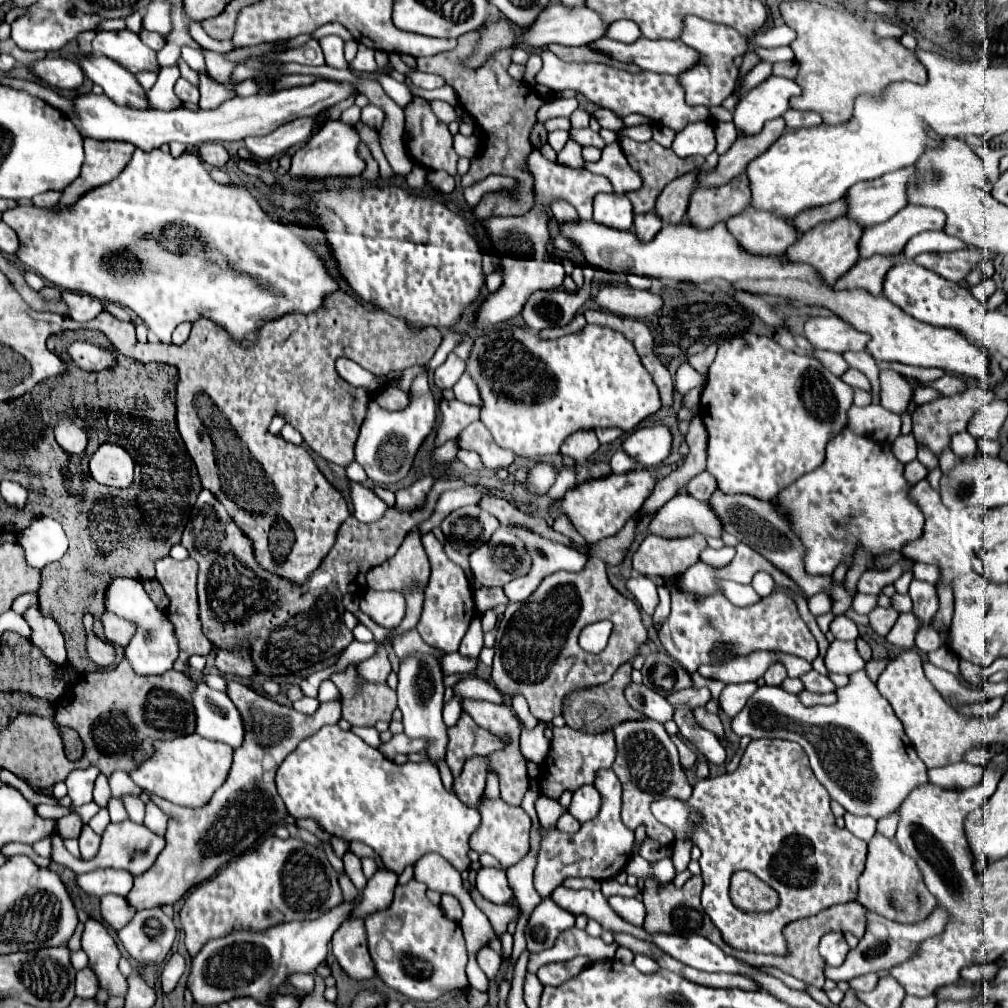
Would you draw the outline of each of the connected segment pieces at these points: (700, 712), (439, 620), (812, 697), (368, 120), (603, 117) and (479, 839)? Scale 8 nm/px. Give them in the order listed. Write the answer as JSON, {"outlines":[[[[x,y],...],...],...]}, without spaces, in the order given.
{"outlines":[[[[696,707],[696,709],[694,709],[694,719],[696,719],[696,723],[698,723],[700,727],[716,733],[718,737],[724,737],[724,729],[722,729],[722,723],[720,723],[718,715],[708,713],[706,707]]],[[[434,533],[422,535],[422,545],[424,545],[428,559],[430,559],[432,575],[430,575],[430,583],[426,589],[428,603],[426,603],[426,609],[422,611],[422,617],[420,617],[420,623],[416,629],[428,645],[434,645],[446,653],[452,653],[452,651],[458,651],[460,641],[472,623],[472,617],[476,611],[474,595],[472,595],[470,583],[468,583],[462,567],[448,559],[442,543],[434,537]]],[[[802,691],[798,693],[798,699],[804,703],[804,705],[830,705],[836,701],[836,693],[810,693],[810,691]]],[[[368,105],[368,107],[364,107],[364,109],[362,109],[362,121],[364,121],[368,127],[372,127],[372,129],[380,131],[382,121],[384,121],[384,113],[382,113],[378,107]]],[[[596,109],[596,111],[592,111],[590,115],[592,115],[594,119],[598,119],[600,127],[604,127],[604,129],[618,131],[618,129],[622,129],[622,127],[624,127],[624,125],[622,125],[622,119],[620,119],[620,117],[616,117],[614,113],[606,111],[606,109]]],[[[502,799],[494,801],[480,801],[478,811],[482,813],[482,825],[478,833],[470,837],[470,847],[478,853],[490,853],[496,857],[504,867],[518,863],[528,853],[528,831],[530,831],[530,817],[522,807],[512,807]]]]}

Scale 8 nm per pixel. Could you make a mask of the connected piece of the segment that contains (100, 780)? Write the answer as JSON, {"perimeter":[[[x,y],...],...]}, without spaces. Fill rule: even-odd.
{"perimeter":[[[100,773],[94,783],[93,800],[101,807],[105,808],[111,799],[111,790],[108,784],[108,779]]]}

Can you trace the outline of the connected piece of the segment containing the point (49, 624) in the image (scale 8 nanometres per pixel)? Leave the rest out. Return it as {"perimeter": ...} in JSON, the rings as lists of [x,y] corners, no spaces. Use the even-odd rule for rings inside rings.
{"perimeter":[[[38,607],[28,609],[24,619],[32,627],[32,643],[38,647],[45,657],[57,665],[67,661],[65,639],[52,617],[46,617],[38,611]]]}

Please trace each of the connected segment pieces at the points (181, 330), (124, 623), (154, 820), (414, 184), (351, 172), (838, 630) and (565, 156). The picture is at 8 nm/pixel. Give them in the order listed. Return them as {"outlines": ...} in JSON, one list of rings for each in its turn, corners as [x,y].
{"outlines":[[[[182,323],[182,325],[178,325],[178,327],[174,329],[174,333],[172,333],[172,343],[174,343],[174,345],[184,343],[184,341],[188,339],[188,335],[190,335],[190,329],[192,329],[190,323]]],[[[108,611],[102,617],[102,625],[106,639],[125,650],[135,633],[135,626],[130,621],[122,619],[122,617],[114,615],[114,613],[108,613]]],[[[148,803],[146,805],[146,819],[144,819],[144,825],[156,833],[156,835],[164,835],[166,833],[166,823],[168,823],[168,815],[162,813],[160,807],[156,807],[154,803]]],[[[414,165],[414,171],[406,177],[406,183],[412,191],[420,191],[426,185],[426,169],[422,169],[420,165]]],[[[328,121],[316,135],[312,135],[304,147],[292,155],[290,177],[292,179],[328,179],[328,177],[356,177],[364,171],[364,161],[360,161],[356,147],[360,135],[354,127],[344,125],[342,121]]],[[[840,615],[840,617],[834,617],[834,621],[830,623],[830,631],[836,639],[842,639],[842,641],[852,641],[852,639],[858,639],[858,629],[856,629],[856,623],[846,617],[846,615]]],[[[568,139],[566,147],[558,153],[558,163],[570,165],[570,167],[574,167],[574,169],[582,169],[582,167],[584,167],[584,159],[582,159],[580,151],[582,151],[580,143],[574,141],[574,139]]]]}

